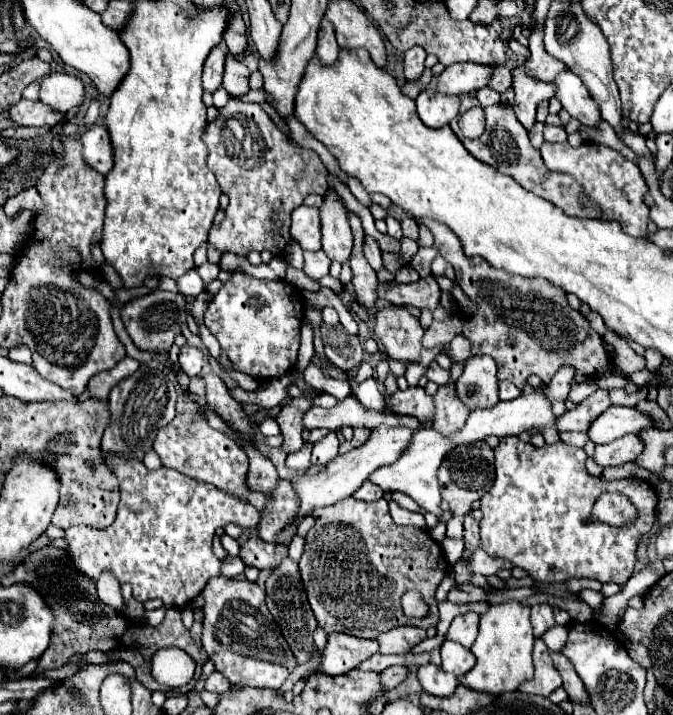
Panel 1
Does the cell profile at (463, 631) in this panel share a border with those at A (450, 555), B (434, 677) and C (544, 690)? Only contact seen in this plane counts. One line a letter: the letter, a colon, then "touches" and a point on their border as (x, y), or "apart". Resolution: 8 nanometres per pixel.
A: apart
B: apart
C: apart

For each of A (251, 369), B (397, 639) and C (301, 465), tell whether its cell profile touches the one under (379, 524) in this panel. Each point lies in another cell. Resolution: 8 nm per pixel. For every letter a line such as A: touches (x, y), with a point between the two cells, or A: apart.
A: apart
B: touches (402, 625)
C: apart

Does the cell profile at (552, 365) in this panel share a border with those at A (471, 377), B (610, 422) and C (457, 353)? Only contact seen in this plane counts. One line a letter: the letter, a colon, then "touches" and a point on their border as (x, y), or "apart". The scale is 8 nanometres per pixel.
A: touches (493, 361)
B: apart
C: touches (469, 341)

